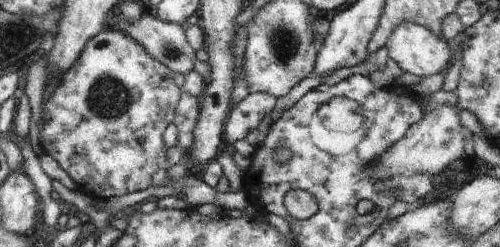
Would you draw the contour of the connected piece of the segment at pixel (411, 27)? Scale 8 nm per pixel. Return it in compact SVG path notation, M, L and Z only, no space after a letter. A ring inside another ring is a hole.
M403 19L400 24L394 26L385 46L388 49L388 56L398 64L403 72L409 72L420 78L440 74L449 69L451 65L448 42L443 38L438 38L428 28L419 26L409 19Z

